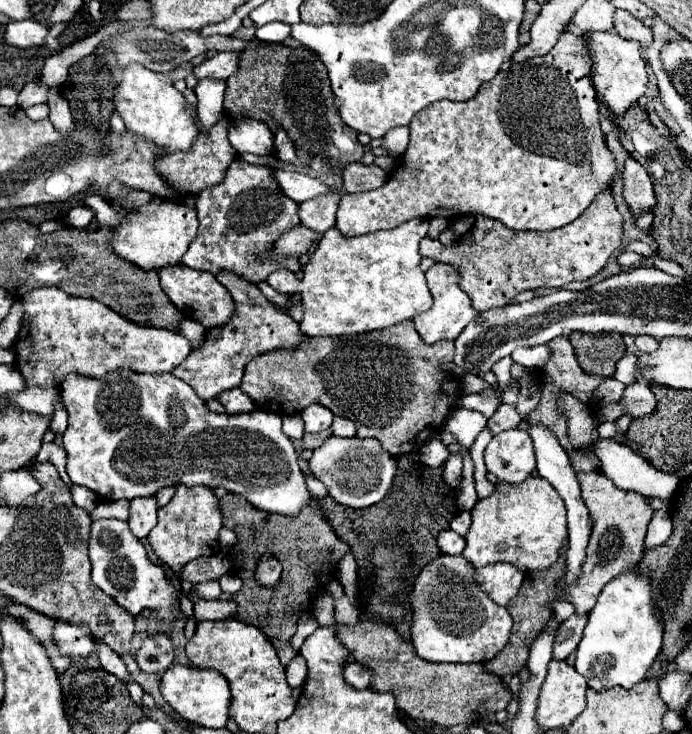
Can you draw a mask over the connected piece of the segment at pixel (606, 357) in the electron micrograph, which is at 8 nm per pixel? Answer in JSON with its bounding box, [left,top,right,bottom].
[569,332,625,376]

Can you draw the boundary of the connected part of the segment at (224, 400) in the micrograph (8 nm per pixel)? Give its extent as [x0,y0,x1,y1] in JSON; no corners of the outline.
[217,388,255,414]

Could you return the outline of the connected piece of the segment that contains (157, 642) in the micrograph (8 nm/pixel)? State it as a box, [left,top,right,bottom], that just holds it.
[135,634,173,672]

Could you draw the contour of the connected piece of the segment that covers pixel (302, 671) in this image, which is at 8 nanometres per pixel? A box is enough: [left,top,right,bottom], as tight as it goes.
[287,656,307,688]

